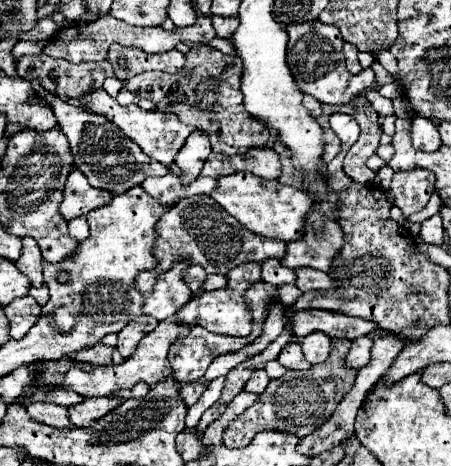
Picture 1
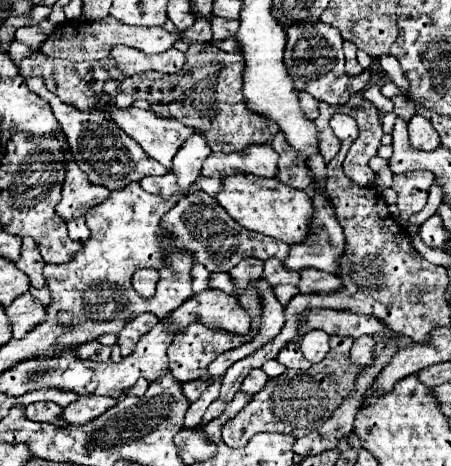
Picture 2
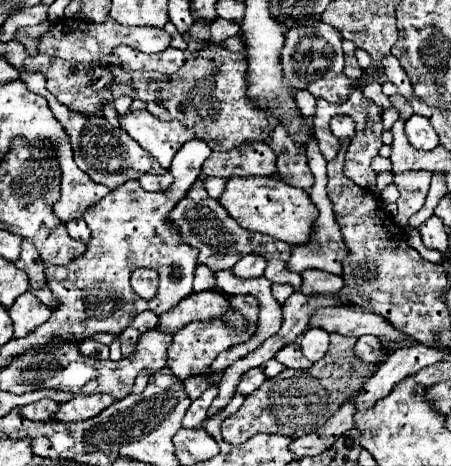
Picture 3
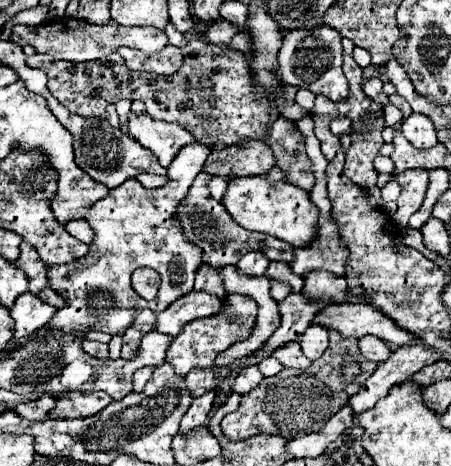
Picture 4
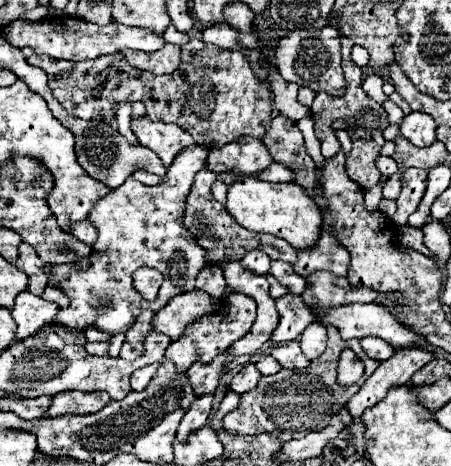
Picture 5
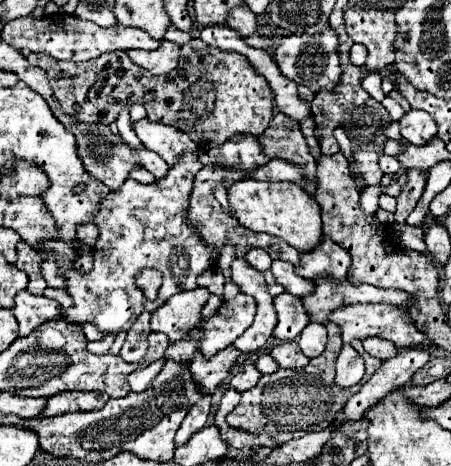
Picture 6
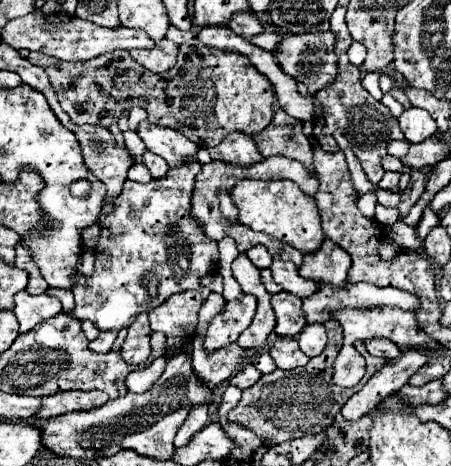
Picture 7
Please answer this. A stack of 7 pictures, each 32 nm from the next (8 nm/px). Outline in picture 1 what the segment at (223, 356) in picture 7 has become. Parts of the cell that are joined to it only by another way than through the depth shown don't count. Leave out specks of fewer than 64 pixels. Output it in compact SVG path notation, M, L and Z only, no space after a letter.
M190 382L190 384L184 384L180 388L180 394L182 394L186 406L192 406L202 396L204 388L206 388L206 382Z

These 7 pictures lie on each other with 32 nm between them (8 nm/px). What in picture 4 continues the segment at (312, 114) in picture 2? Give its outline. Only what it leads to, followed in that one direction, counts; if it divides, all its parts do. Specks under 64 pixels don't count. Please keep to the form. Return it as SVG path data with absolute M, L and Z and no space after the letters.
M300 88L298 90L298 96L296 96L296 102L310 114L312 112L312 106L314 106L314 92L310 92L308 88Z

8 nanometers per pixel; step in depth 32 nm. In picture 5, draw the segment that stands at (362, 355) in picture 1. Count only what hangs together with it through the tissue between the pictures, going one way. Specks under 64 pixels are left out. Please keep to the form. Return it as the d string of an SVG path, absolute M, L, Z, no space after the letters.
M366 336L360 340L364 352L370 356L370 358L376 358L376 360L388 360L388 356L392 356L392 352L396 352L388 342L380 340L380 338L372 338L372 336Z

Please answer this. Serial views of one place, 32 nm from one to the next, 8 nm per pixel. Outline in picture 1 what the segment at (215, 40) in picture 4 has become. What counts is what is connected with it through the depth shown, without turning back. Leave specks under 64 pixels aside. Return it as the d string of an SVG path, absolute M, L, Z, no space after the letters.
M212 16L212 26L214 26L218 38L230 38L234 34L234 30L238 28L238 18Z

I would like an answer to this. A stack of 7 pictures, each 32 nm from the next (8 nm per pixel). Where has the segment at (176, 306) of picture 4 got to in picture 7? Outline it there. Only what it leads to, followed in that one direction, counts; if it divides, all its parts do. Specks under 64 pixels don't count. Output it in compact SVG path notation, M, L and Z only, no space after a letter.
M200 286L190 292L172 294L164 304L148 312L150 328L166 334L166 356L172 348L184 344L184 340L194 338L198 324L198 310L208 298L208 288Z

